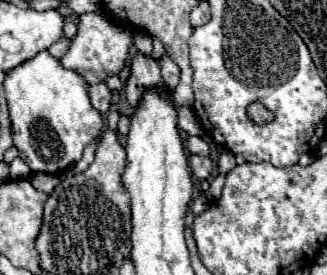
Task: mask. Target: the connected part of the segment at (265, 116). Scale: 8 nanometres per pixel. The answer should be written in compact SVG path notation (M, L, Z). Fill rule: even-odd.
M252 102L252 106L248 106L248 118L258 126L264 126L264 122L272 122L272 110L264 110L260 102Z

